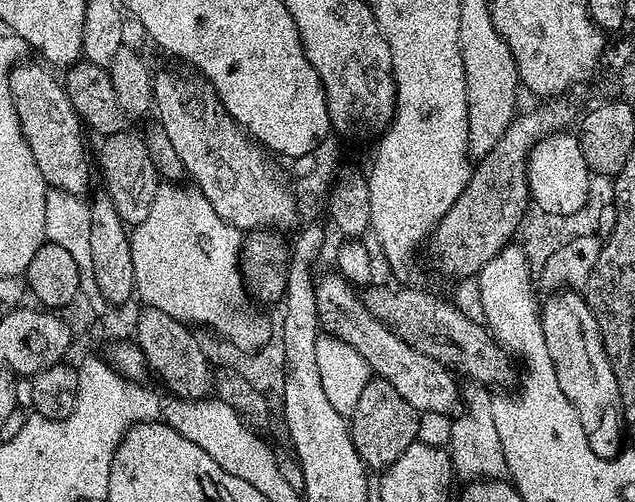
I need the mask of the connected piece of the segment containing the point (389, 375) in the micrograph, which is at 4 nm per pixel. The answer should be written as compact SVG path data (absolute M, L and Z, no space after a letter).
M340 274L325 276L322 280L320 277L316 281L316 292L318 314L324 331L337 335L354 348L366 360L370 369L380 379L391 382L391 386L395 386L401 397L411 402L411 406L415 406L418 412L449 414L458 407L459 384L453 381L454 373L444 364L435 362L435 358L427 358L427 354L419 354L419 350L407 346L403 338L396 336L386 324L379 322L375 314L367 310L364 299L345 277Z

